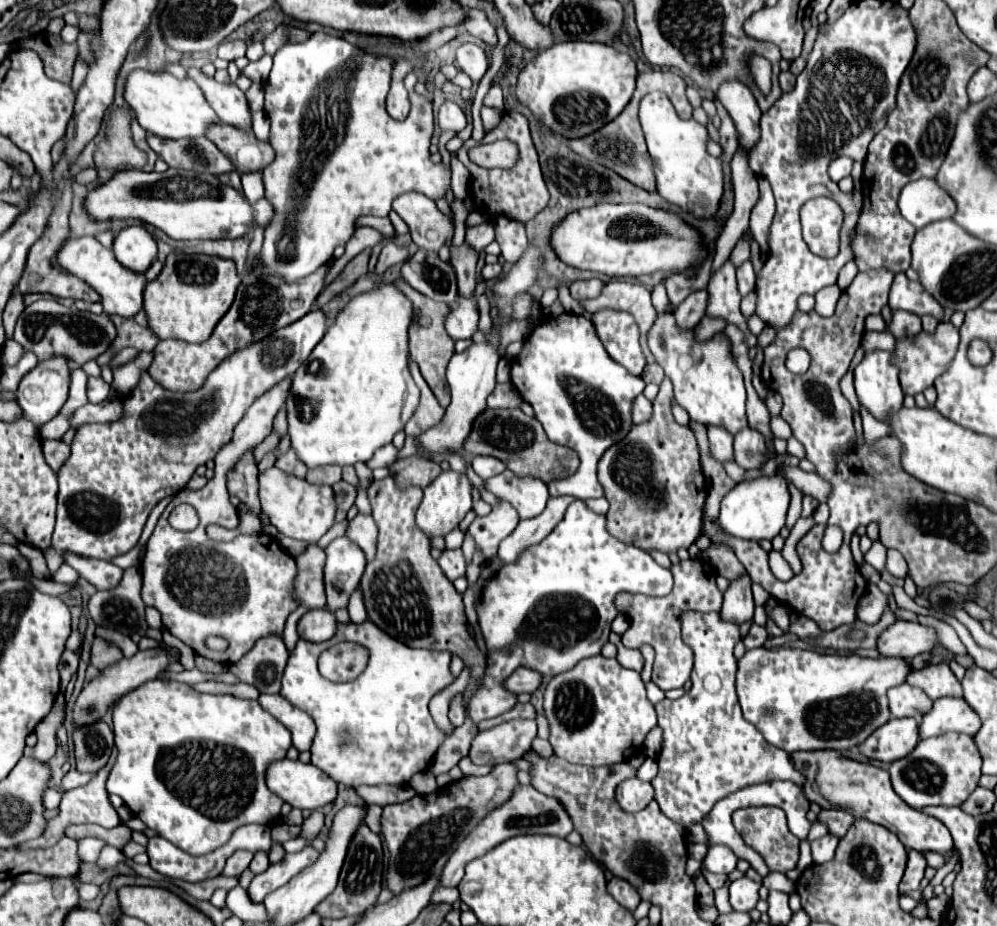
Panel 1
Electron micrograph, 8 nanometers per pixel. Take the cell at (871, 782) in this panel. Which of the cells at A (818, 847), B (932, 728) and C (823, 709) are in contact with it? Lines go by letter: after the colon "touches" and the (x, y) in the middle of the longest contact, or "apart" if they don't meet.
A: apart
B: apart
C: touches (819, 750)

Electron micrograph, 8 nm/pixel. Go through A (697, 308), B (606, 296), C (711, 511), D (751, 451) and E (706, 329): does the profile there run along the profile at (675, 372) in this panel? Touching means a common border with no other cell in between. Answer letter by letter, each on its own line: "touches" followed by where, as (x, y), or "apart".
A: touches (676, 324)
B: touches (647, 340)
C: touches (699, 423)
D: touches (740, 430)
E: touches (703, 341)

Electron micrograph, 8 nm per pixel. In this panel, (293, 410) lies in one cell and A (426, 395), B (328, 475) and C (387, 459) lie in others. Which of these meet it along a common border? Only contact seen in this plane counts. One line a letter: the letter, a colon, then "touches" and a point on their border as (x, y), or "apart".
A: touches (417, 388)
B: touches (327, 465)
C: touches (377, 449)

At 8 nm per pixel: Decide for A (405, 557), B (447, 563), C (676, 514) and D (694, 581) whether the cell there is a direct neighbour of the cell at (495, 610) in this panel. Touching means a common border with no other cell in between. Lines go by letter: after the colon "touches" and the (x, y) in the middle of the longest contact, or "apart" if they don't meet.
A: touches (475, 693)
B: apart
C: touches (622, 540)
D: touches (643, 593)

